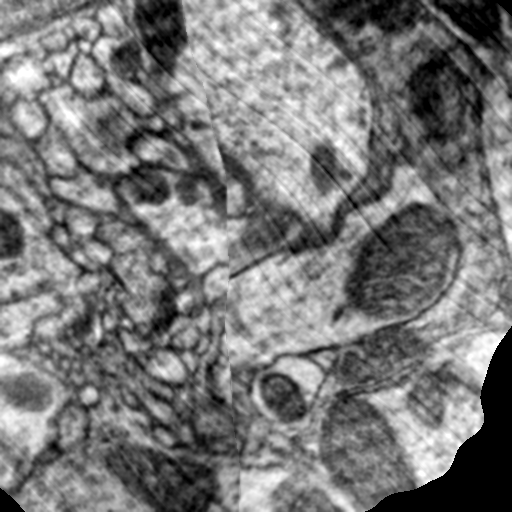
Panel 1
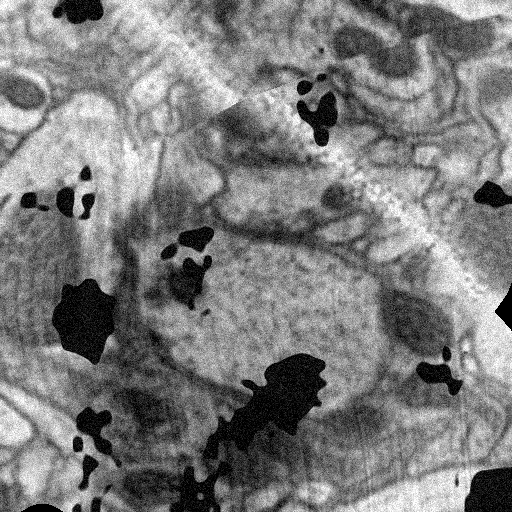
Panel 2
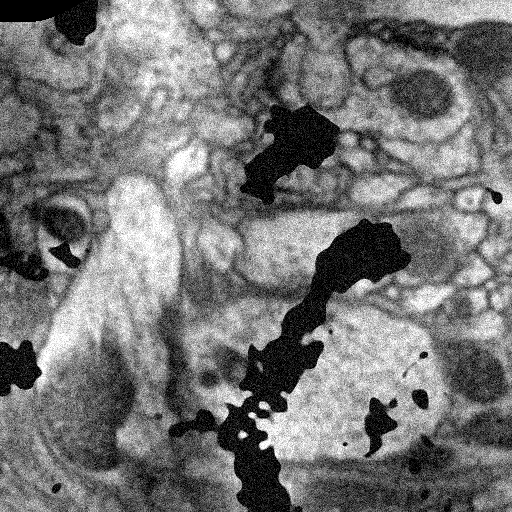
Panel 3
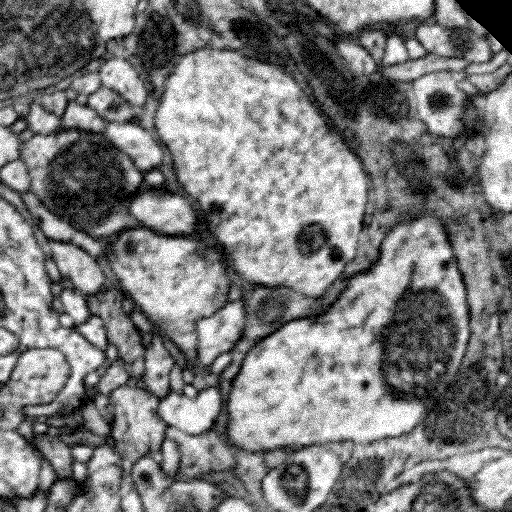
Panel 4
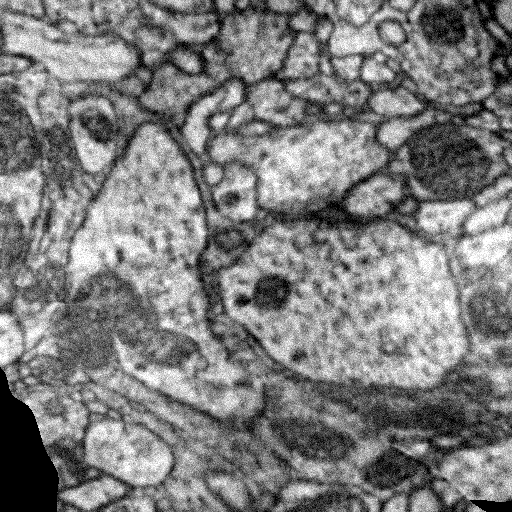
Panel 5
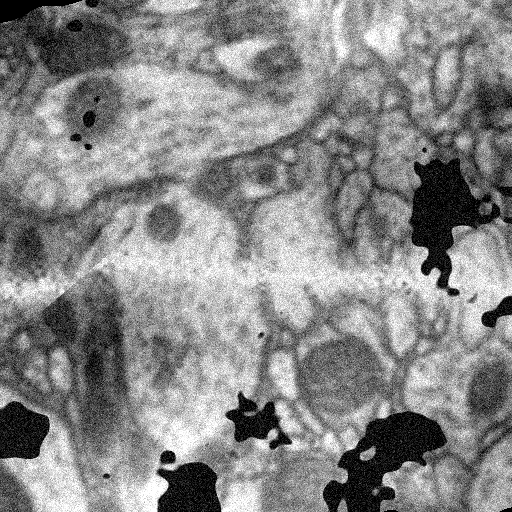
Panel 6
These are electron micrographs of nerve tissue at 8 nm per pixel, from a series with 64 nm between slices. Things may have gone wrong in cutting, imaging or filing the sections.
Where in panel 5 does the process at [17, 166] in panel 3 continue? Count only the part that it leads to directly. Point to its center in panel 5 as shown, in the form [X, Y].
[5, 64]

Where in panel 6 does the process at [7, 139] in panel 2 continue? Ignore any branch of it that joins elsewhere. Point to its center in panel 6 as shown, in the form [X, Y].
[204, 65]

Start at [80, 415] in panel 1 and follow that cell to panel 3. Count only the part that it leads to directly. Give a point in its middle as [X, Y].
[208, 14]

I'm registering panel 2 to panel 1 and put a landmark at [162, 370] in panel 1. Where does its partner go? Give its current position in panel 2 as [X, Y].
[159, 71]

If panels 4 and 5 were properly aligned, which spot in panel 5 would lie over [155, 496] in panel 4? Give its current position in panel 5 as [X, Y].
[170, 22]

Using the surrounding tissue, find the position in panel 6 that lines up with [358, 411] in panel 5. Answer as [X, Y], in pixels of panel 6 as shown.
[95, 318]

